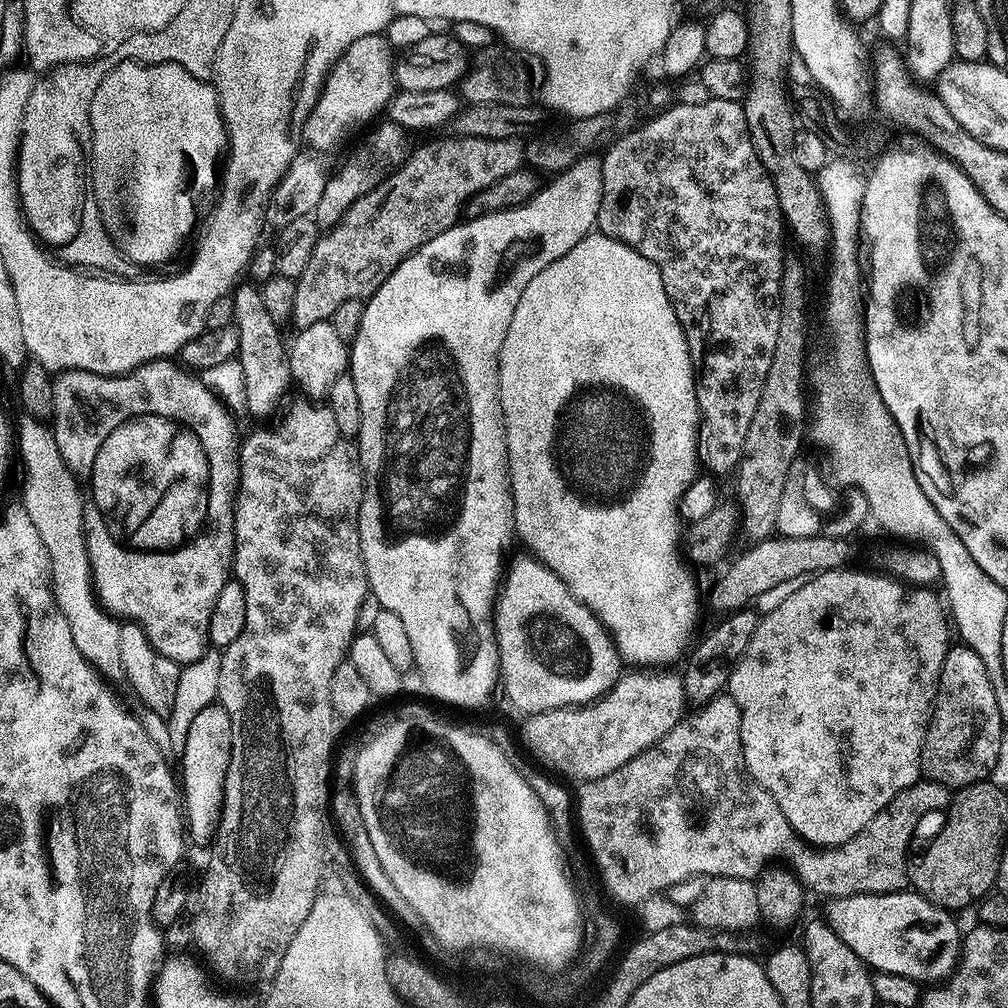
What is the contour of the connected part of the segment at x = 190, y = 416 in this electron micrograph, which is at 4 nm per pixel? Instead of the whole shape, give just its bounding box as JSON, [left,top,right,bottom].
[53,358,241,666]

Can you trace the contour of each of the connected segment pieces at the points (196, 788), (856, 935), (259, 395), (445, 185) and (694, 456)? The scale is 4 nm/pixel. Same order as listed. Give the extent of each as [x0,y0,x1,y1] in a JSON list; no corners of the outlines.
[[180,703,232,845],[826,890,962,982],[234,282,293,416],[291,136,525,329],[500,234,702,670]]

